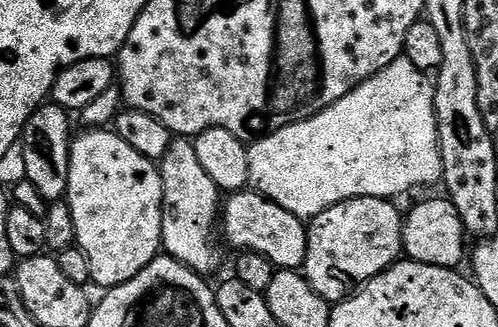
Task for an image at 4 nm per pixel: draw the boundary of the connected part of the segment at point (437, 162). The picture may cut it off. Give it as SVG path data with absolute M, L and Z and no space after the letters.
M401 55L398 59L394 59L394 63L390 63L385 69L379 69L371 77L367 77L358 87L349 89L346 95L342 95L342 99L338 99L330 107L326 107L318 115L307 117L305 121L299 121L293 125L282 127L278 131L269 133L267 137L260 141L253 141L248 145L248 154L250 155L250 179L249 186L255 192L261 193L263 197L269 197L274 203L278 203L278 207L286 207L286 211L290 211L290 215L301 219L311 219L322 215L324 209L334 207L343 201L349 201L355 197L387 197L389 199L397 199L403 193L408 193L411 189L420 189L423 185L432 185L441 180L444 176L444 168L442 167L442 155L440 154L440 144L438 143L438 127L436 126L436 112L434 111L434 91L436 90L433 78L427 72L418 67L414 67L414 63L410 63L410 59Z

